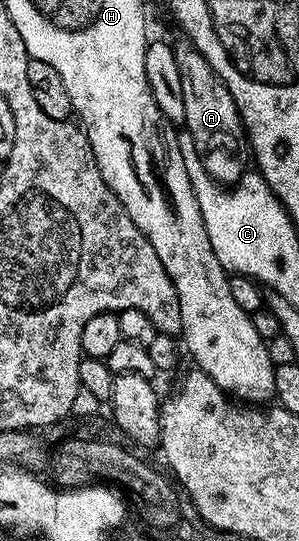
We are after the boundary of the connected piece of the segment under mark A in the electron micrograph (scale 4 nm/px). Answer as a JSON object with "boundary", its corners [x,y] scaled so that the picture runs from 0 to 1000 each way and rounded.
{"boundary":[[[599,70],[599,76],[582,76],[579,87],[605,142],[605,181],[619,189],[612,229],[645,255],[645,270],[659,270],[672,307],[686,307],[692,320],[729,340],[789,340],[833,311],[833,261],[813,237],[813,220],[793,203],[793,189],[779,189],[779,174],[766,174],[726,129],[686,115],[672,92],[659,92],[642,74]]]}

